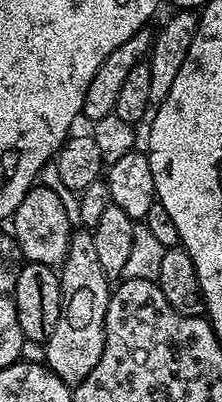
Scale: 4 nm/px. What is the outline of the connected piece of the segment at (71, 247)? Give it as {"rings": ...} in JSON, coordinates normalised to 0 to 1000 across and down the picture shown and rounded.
{"rings":[[[320,575],[297,639],[270,659],[279,701],[279,769],[270,801],[252,801],[252,821],[234,821],[234,841],[198,858],[207,888],[198,903],[230,915],[297,955],[320,960],[369,955],[414,920],[450,900],[450,881],[468,881],[468,831],[477,828],[477,764],[495,749],[505,697],[468,682],[441,649],[432,602],[419,575]]]}

